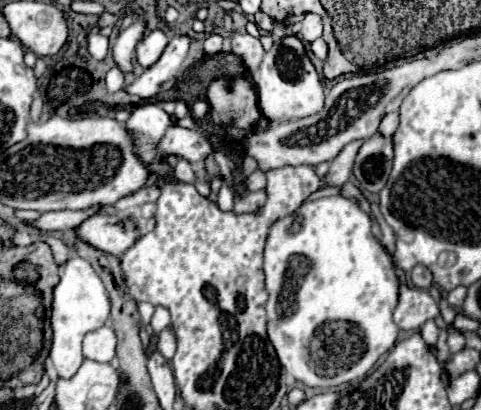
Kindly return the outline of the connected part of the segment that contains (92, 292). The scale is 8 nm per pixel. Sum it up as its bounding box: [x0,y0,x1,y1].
[50,256,110,378]

